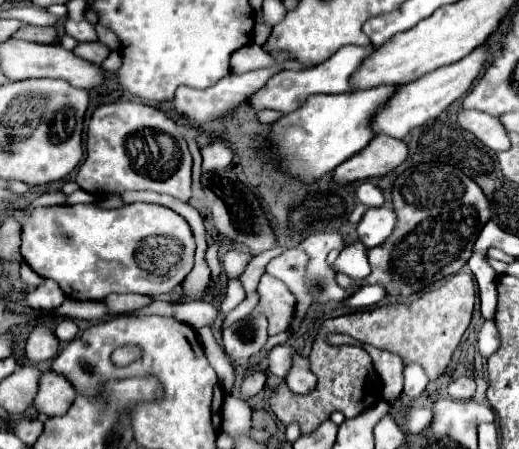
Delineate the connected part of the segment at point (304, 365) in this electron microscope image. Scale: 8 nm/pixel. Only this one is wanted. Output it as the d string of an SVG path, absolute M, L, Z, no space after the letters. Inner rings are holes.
M293 354L293 364L291 364L291 370L289 370L285 382L295 394L307 394L315 388L317 376L309 372L309 362L303 356Z

